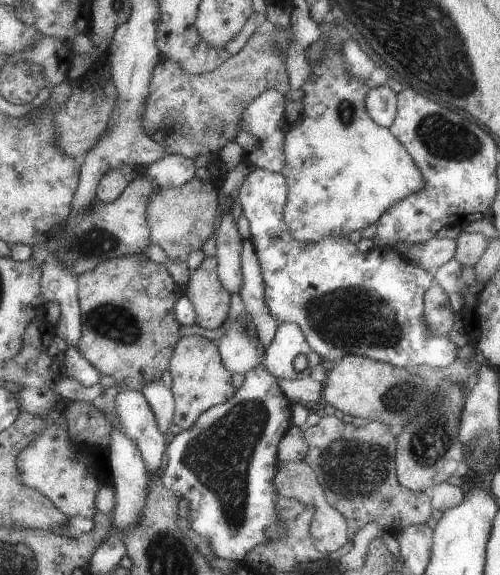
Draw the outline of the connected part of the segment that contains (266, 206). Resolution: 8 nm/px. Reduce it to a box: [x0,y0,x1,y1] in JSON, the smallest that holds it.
[236,168,458,368]

